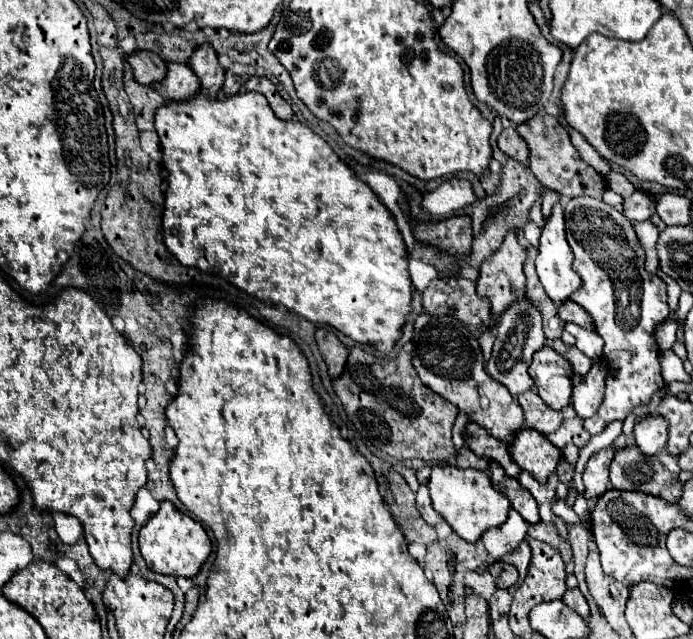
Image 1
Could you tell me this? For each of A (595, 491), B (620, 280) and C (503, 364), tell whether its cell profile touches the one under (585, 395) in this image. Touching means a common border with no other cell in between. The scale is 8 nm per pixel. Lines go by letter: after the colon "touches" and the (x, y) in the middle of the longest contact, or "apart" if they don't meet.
A: apart
B: touches (604, 390)
C: apart

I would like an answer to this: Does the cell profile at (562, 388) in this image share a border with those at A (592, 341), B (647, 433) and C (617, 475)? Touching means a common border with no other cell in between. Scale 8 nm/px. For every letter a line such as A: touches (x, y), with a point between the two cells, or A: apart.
A: apart
B: apart
C: apart

